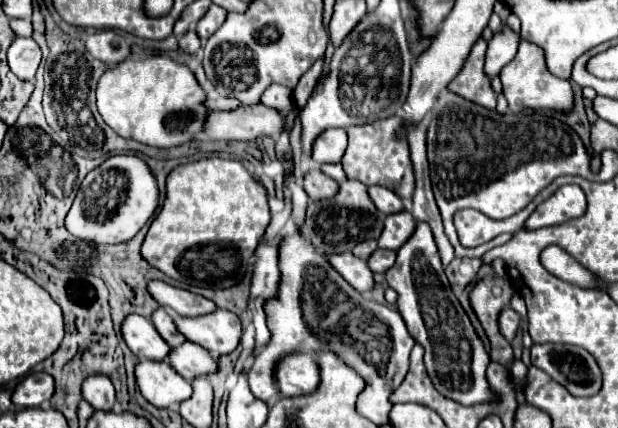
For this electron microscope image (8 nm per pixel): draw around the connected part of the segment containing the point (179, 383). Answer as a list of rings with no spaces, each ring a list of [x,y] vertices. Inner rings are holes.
[[[140,361],[136,365],[136,383],[142,395],[156,407],[172,407],[192,395],[192,385],[174,371],[170,363]]]

